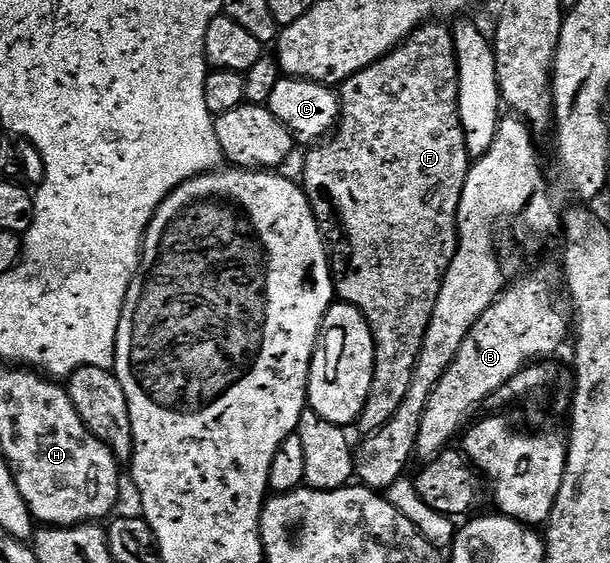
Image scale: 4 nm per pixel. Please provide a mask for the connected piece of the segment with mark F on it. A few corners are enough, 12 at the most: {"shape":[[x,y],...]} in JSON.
{"shape":[[428,22],[338,85],[303,164],[351,251],[372,434],[409,394],[473,158]]}

